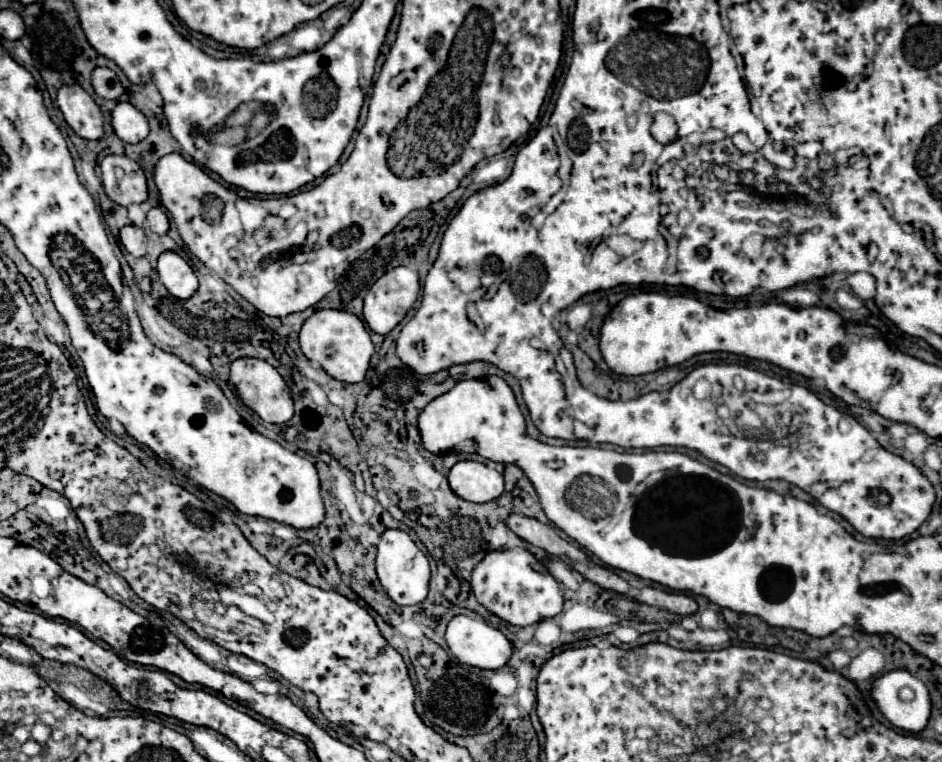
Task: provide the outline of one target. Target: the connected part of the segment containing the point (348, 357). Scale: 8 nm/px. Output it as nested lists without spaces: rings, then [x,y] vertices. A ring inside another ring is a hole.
[[[317,310],[301,328],[299,332],[299,344],[303,354],[311,360],[317,362],[329,376],[341,382],[361,382],[365,378],[365,372],[369,368],[369,360],[373,356],[373,342],[369,338],[367,328],[363,322],[349,312],[343,310]],[[333,348],[333,356],[327,356],[325,350]]]

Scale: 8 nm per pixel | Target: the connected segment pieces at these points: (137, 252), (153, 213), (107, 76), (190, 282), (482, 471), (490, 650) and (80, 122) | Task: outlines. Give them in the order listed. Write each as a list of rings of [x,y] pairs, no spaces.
[[[123,226],[119,238],[125,250],[135,258],[141,258],[147,254],[147,236],[139,226]]]
[[[151,208],[147,212],[147,224],[155,234],[165,234],[169,230],[169,220],[159,208]]]
[[[95,68],[93,74],[91,74],[91,84],[93,84],[95,94],[101,96],[101,98],[117,100],[123,94],[119,78],[109,68]]]
[[[163,252],[157,266],[163,286],[181,300],[187,300],[197,290],[197,276],[193,268],[175,252]]]
[[[475,460],[457,462],[449,472],[451,490],[469,502],[489,502],[503,494],[503,476]]]
[[[455,616],[449,626],[447,626],[447,644],[449,650],[459,658],[459,662],[475,666],[475,668],[483,668],[483,670],[499,670],[503,668],[511,654],[513,654],[513,646],[511,642],[501,634],[493,626],[489,625],[482,618],[472,618],[469,616]]]
[[[61,86],[57,106],[77,136],[85,140],[99,140],[103,136],[103,114],[81,86]]]

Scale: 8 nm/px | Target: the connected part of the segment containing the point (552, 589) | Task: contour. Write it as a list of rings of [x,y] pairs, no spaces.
[[[523,548],[489,552],[483,562],[473,568],[471,588],[479,604],[513,626],[531,626],[563,610],[563,594],[557,580]]]

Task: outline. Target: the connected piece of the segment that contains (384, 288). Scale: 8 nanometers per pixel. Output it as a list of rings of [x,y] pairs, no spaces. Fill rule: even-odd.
[[[397,266],[389,272],[385,272],[367,292],[365,296],[365,306],[363,306],[363,316],[367,326],[377,332],[377,334],[389,334],[413,308],[415,300],[419,298],[419,276],[417,270],[407,268],[407,266]]]

